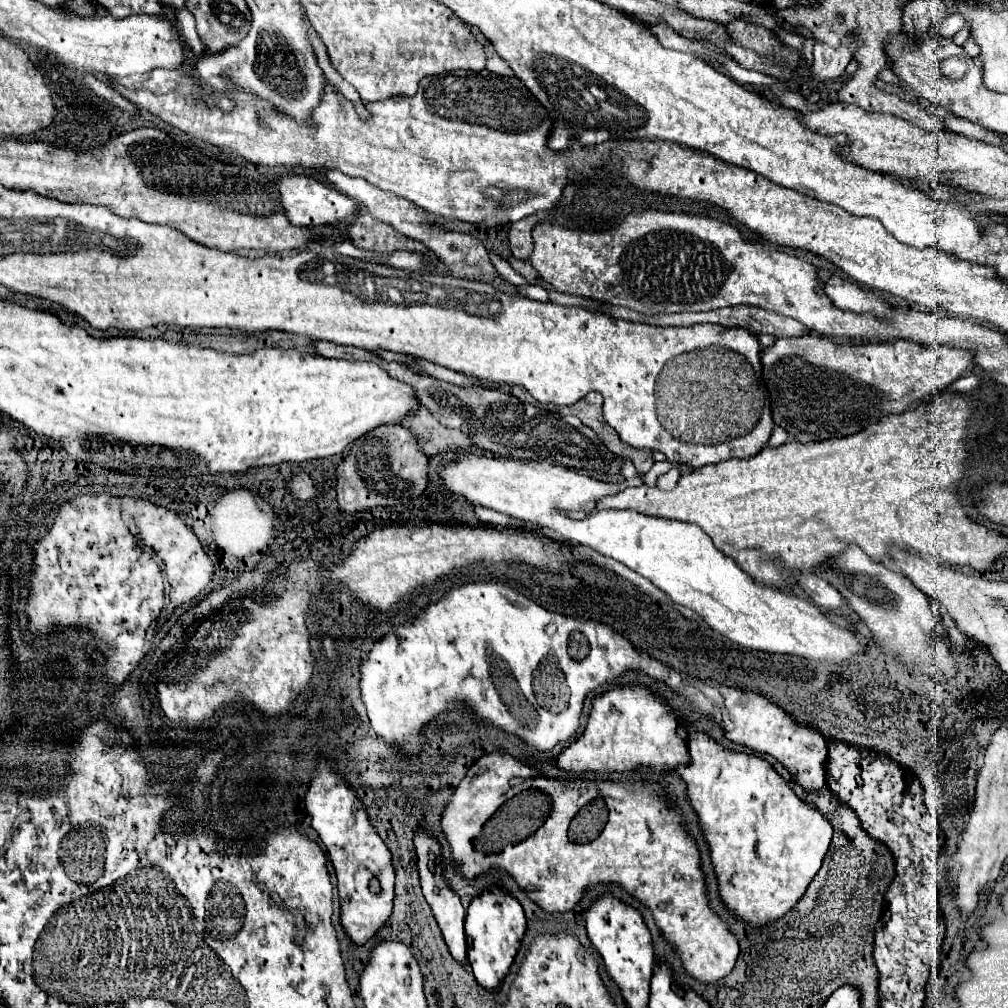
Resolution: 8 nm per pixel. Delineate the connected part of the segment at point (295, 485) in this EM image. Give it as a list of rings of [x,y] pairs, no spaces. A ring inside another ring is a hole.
[[[295,476],[291,480],[291,490],[293,490],[295,498],[299,498],[303,502],[307,502],[315,496],[315,486],[313,486],[311,478],[307,478],[307,476]]]

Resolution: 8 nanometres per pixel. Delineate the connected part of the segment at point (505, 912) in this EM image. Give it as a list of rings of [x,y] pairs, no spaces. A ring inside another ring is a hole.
[[[495,886],[493,890],[483,890],[479,896],[471,900],[465,916],[467,958],[481,986],[497,988],[501,984],[503,976],[509,972],[509,966],[515,958],[515,952],[521,944],[525,930],[527,930],[527,922],[523,914],[523,906],[503,888]]]

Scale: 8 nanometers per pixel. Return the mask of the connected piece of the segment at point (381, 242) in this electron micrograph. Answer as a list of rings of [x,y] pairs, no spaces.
[[[369,214],[357,216],[355,224],[349,226],[347,232],[349,232],[351,242],[357,248],[375,250],[375,252],[381,252],[381,254],[395,252],[395,250],[419,250],[419,252],[427,252],[429,258],[433,258],[433,262],[437,260],[421,242],[399,234],[393,226],[389,226],[385,222],[369,220]]]

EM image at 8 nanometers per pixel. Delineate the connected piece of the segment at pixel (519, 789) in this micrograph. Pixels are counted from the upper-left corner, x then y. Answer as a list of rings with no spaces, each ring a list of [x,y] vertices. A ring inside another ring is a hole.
[[[497,750],[479,758],[469,768],[441,818],[441,828],[451,844],[451,852],[455,854],[455,864],[465,878],[479,876],[489,868],[503,868],[517,880],[527,896],[547,912],[567,912],[581,900],[583,892],[593,882],[613,880],[651,908],[657,926],[663,930],[667,940],[677,946],[687,974],[709,984],[725,978],[735,966],[739,956],[737,936],[711,908],[705,874],[701,870],[699,848],[687,834],[681,812],[669,802],[669,792],[659,784],[635,782],[633,786],[627,782],[611,780],[541,778],[533,766]],[[593,798],[603,798],[607,802],[607,826],[603,828],[601,838],[583,846],[573,844],[567,836],[569,822],[579,812],[579,808],[589,804]]]

